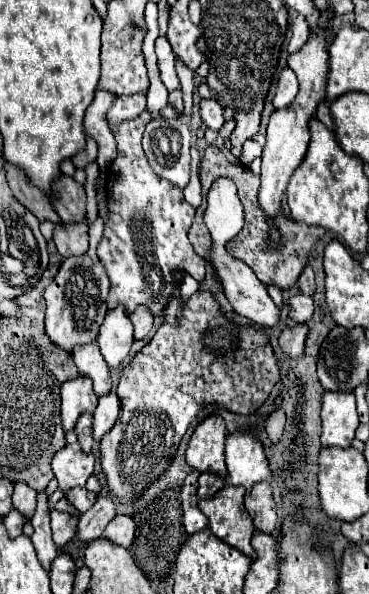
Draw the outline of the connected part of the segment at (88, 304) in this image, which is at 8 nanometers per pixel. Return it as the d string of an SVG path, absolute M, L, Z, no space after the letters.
M89 255L65 259L53 283L45 289L45 333L49 335L49 339L57 347L69 351L69 355L73 353L73 347L95 341L99 335L99 327L107 315L107 291L109 277L103 265L95 265Z

